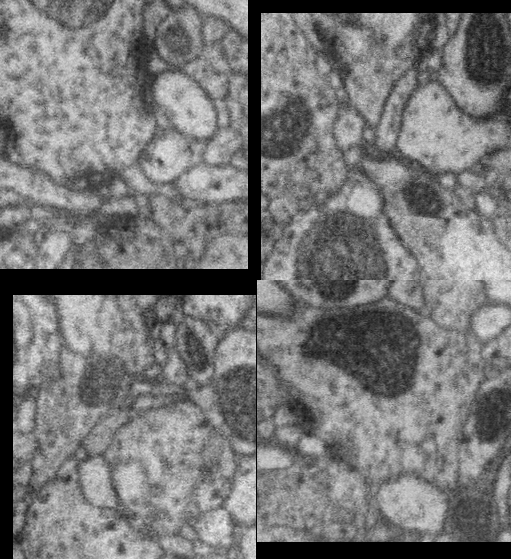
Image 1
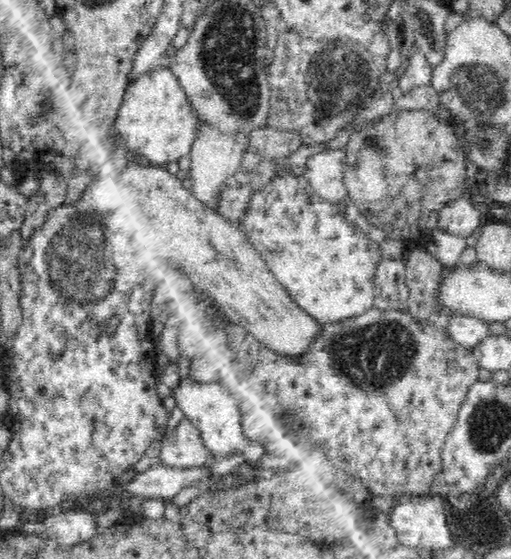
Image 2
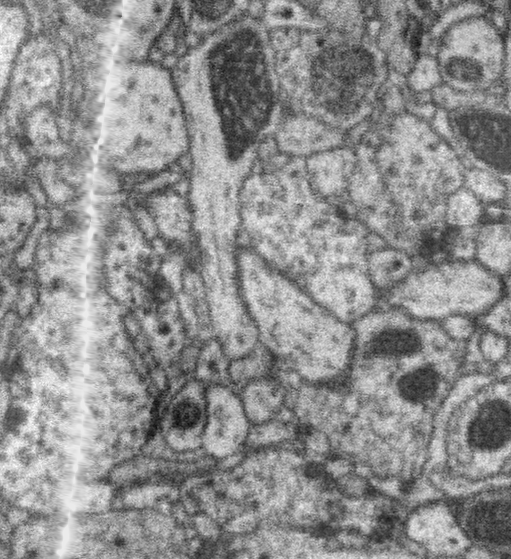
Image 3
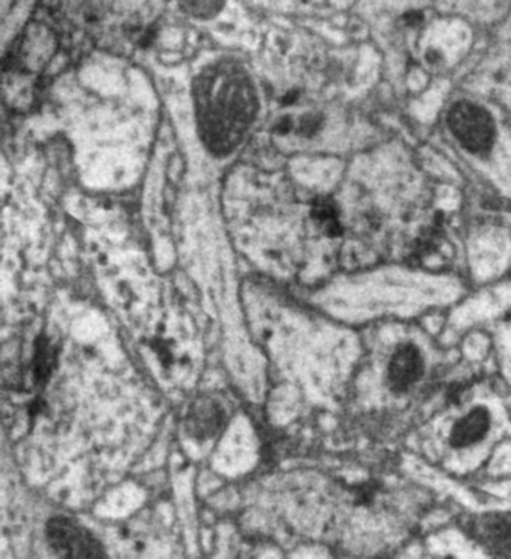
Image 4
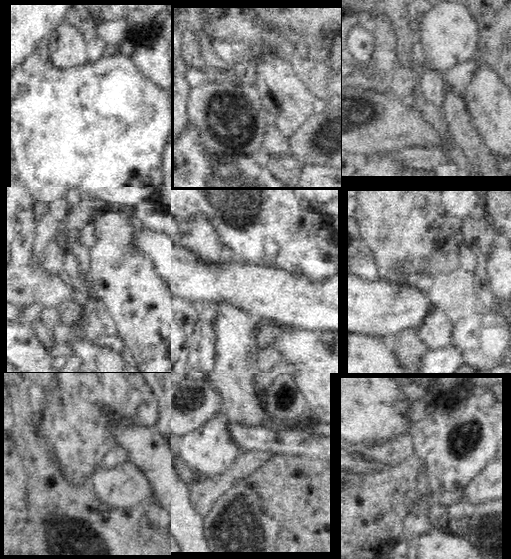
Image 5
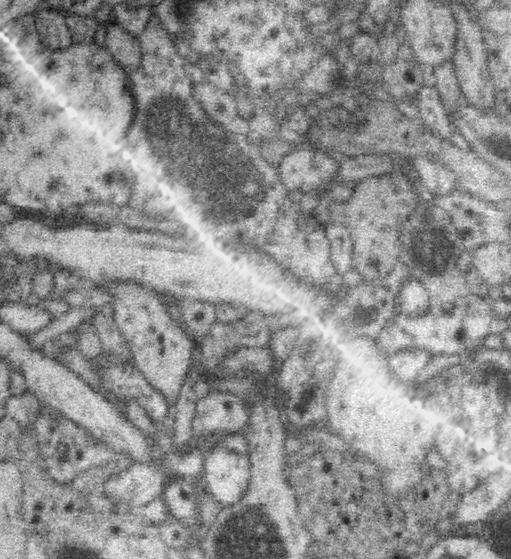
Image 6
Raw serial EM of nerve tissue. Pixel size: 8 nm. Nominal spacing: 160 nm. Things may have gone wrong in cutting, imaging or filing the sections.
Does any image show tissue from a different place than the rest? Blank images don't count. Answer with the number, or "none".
none

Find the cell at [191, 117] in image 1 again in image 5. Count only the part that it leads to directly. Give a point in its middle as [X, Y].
[210, 451]

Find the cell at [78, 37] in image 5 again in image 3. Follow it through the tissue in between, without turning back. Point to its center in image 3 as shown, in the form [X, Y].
[37, 80]

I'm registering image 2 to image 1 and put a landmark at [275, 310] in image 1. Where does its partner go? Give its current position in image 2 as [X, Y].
[269, 320]

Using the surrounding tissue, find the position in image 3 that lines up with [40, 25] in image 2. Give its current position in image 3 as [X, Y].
[46, 38]

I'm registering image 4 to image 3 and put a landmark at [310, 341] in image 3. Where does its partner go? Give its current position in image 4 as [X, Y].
[298, 343]

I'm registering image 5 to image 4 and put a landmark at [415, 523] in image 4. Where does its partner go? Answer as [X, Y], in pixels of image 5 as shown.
[395, 522]

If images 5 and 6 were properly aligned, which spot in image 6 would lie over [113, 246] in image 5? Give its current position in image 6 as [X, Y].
[114, 252]

